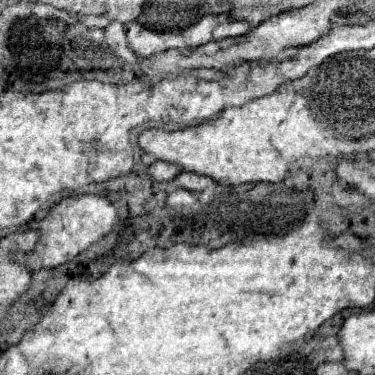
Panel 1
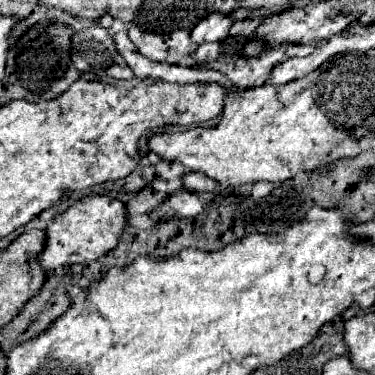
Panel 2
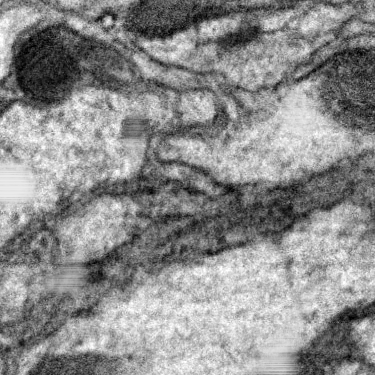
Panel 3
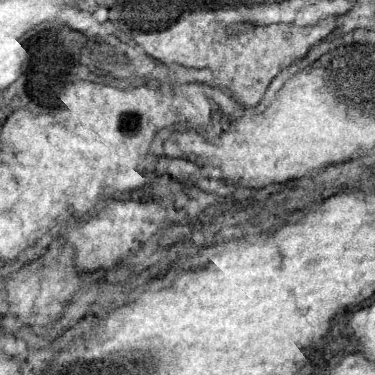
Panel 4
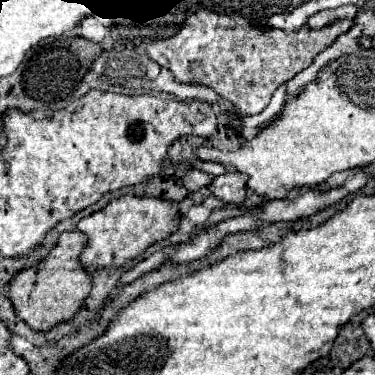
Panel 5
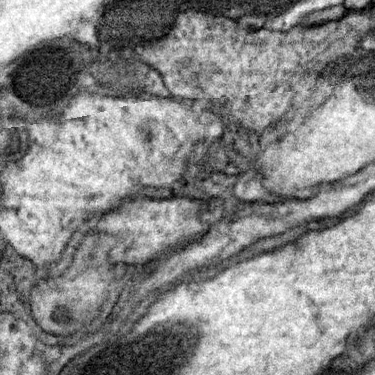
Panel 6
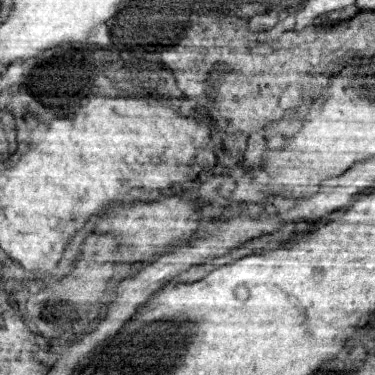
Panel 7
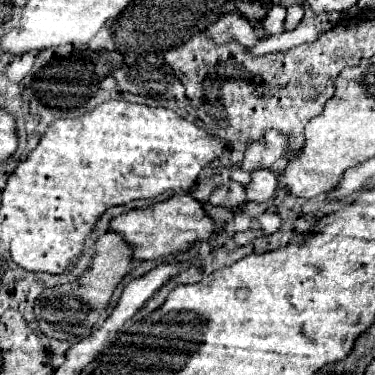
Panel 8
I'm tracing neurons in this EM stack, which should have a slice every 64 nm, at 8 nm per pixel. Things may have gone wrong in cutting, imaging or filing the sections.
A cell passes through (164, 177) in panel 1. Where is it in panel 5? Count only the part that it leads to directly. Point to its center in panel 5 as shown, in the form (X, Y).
(195, 179)

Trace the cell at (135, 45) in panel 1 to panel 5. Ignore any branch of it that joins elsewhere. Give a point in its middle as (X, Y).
(243, 63)

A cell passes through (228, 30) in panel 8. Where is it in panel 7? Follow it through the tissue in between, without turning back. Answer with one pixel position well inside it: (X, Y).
(286, 22)

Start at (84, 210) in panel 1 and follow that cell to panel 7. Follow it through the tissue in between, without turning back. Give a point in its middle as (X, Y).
(142, 229)

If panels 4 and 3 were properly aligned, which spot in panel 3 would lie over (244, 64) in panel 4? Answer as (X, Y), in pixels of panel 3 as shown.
(249, 70)

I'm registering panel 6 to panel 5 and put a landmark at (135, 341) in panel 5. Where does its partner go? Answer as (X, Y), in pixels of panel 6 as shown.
(147, 341)

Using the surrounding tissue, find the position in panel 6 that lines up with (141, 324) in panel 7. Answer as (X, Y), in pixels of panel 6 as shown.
(153, 324)

